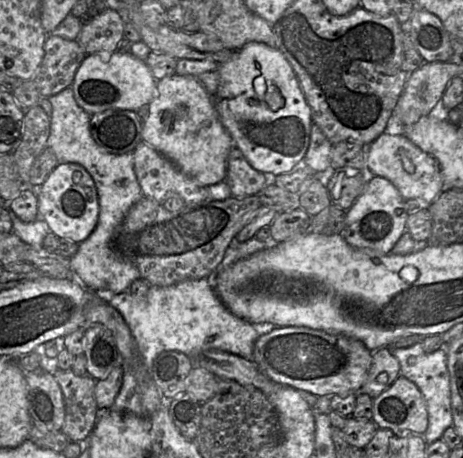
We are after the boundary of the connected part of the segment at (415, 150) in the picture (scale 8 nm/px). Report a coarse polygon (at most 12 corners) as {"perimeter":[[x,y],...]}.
{"perimeter":[[380,135],[367,166],[405,200],[445,190],[436,159],[404,135]]}

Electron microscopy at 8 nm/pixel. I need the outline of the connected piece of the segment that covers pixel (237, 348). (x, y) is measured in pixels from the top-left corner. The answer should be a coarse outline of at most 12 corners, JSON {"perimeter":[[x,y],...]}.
{"perimeter":[[213,276],[105,296],[150,368],[164,351],[252,360],[261,336]]}

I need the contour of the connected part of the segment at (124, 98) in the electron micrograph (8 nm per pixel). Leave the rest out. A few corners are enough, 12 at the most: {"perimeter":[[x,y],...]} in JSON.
{"perimeter":[[130,52],[86,55],[71,88],[89,115],[137,112],[157,80]]}

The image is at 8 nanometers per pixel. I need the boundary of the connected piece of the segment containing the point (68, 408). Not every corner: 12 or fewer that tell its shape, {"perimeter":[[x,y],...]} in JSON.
{"perimeter":[[57,369],[65,403],[61,431],[87,441],[99,409],[96,380]]}

